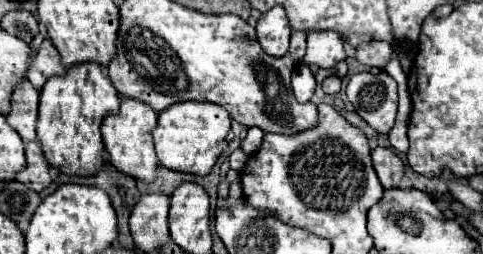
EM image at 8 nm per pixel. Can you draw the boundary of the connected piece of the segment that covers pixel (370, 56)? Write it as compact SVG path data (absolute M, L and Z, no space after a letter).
M373 40L373 42L365 42L357 48L357 60L367 66L385 68L387 62L391 60L391 56L393 56L393 50L391 50L389 42Z

